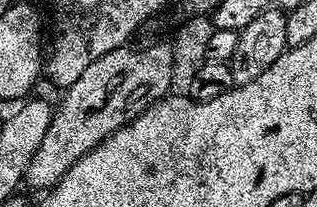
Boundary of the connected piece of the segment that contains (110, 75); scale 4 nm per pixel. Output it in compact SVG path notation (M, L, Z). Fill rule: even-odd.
M157 42L141 48L122 45L103 58L95 58L70 88L64 89L61 105L56 105L51 126L47 126L47 134L43 134L43 142L39 150L35 150L35 158L25 171L24 187L54 188L99 142L103 142L112 132L128 124L149 105L164 99L172 89L173 50L170 43Z

